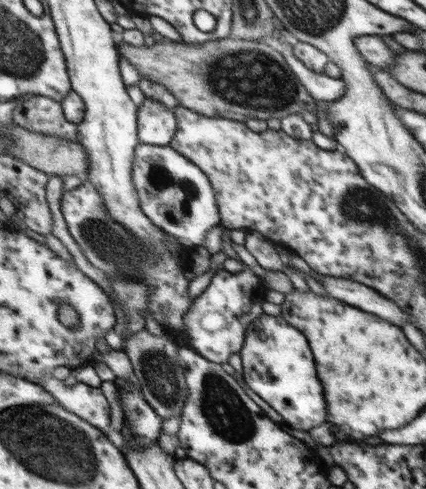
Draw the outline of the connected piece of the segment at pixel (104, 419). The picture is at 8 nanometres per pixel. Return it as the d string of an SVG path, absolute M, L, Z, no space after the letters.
M54 376L35 378L34 383L54 396L60 406L89 421L91 425L102 429L107 434L112 430L110 405L100 387L92 387L79 382L72 387L66 387L62 380Z

